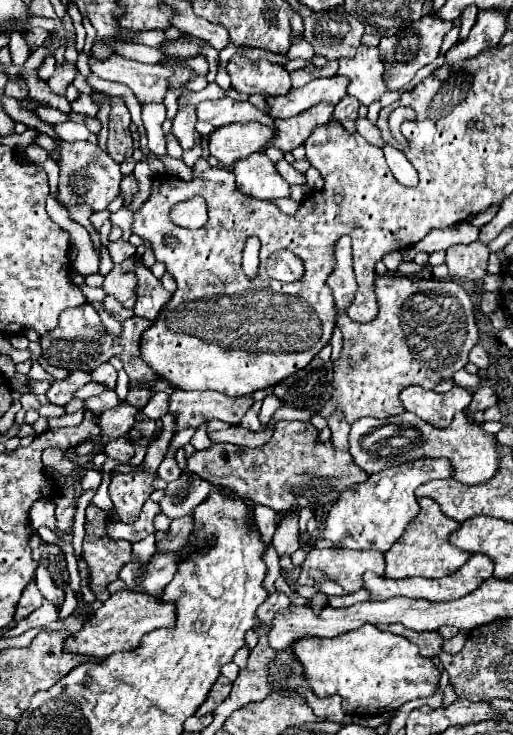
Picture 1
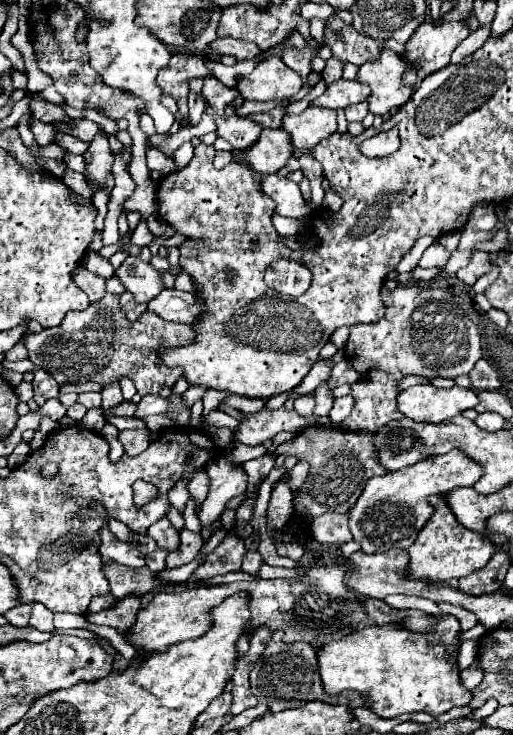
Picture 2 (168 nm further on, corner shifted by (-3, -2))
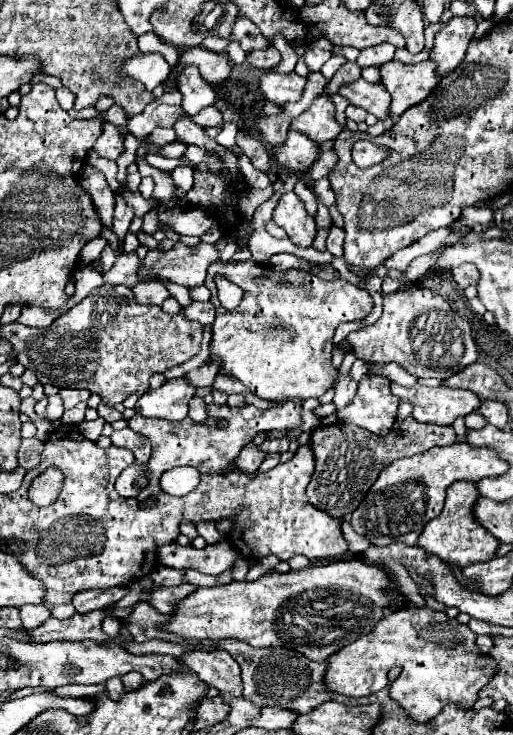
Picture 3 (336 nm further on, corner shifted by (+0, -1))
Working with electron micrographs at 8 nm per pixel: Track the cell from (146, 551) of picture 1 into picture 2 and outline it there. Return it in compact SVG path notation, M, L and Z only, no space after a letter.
M129 594L127 598L121 598L121 602L115 608L101 610L97 614L87 614L87 618L93 624L105 624L123 634L131 628L131 622L135 622L135 614L139 608L141 608L141 596Z

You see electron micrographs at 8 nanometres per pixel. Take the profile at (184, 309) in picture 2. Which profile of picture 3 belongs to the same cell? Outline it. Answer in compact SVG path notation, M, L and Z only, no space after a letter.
M192 301L186 309L182 309L182 313L192 319L192 321L198 321L200 325L212 325L214 321L214 305L208 301L208 303L200 303L200 301Z

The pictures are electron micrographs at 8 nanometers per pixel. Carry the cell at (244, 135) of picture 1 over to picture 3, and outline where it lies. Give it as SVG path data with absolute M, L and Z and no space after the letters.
M288 131L288 139L282 147L274 149L276 155L276 163L288 171L294 173L302 173L308 171L320 157L318 145L304 133L296 133L296 131Z

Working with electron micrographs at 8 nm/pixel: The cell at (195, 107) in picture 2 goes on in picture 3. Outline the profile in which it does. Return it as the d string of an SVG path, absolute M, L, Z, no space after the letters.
M186 65L180 71L180 77L176 79L178 91L182 93L182 107L188 115L196 115L200 109L212 105L216 101L216 93L212 85L208 85L202 77L200 71L194 65Z

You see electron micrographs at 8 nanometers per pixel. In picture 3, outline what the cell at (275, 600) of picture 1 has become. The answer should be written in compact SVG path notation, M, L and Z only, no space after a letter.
M188 651L182 655L182 663L190 667L198 675L198 679L204 681L208 687L216 687L224 703L230 703L230 699L242 695L240 667L230 653Z

